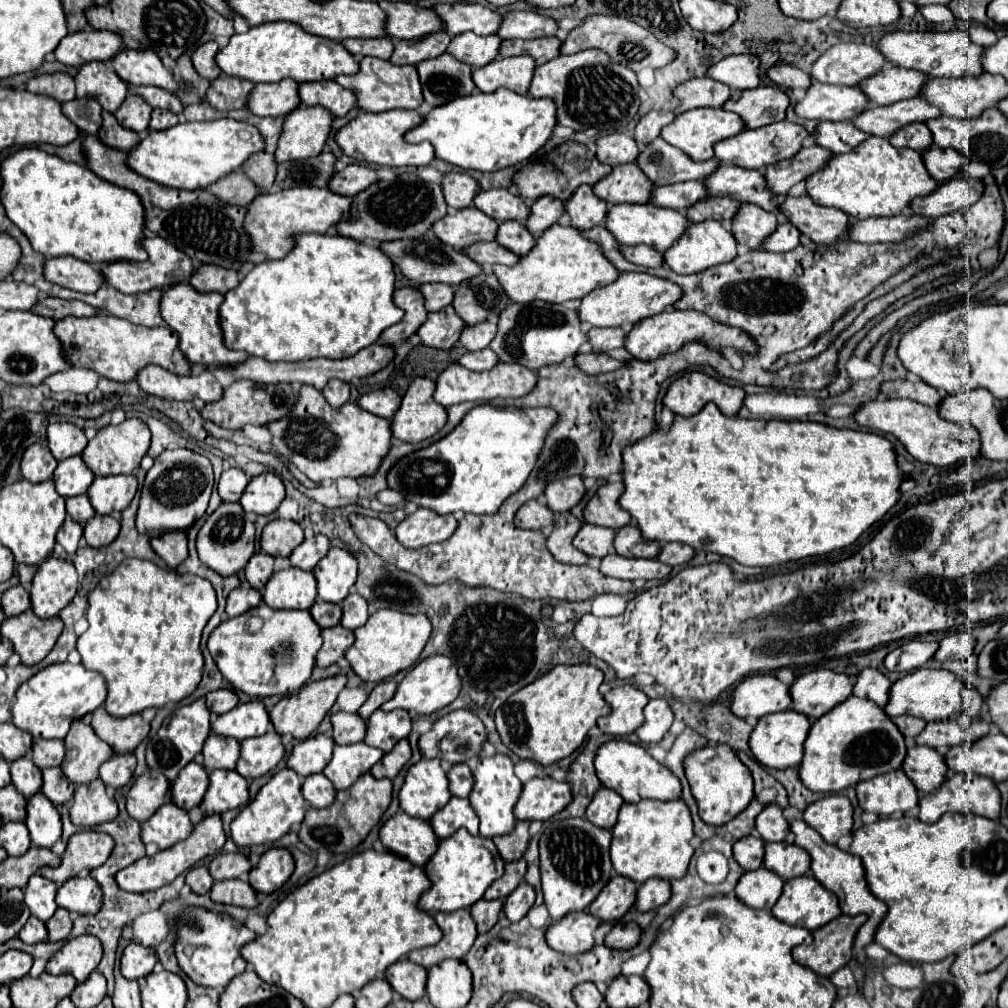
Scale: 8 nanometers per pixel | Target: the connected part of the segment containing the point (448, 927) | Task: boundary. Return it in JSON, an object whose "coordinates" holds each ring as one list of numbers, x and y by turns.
{"coordinates":[[451,911,451,913,435,913,435,923,443,931,443,939,437,945,415,949,409,959,425,969,431,969,443,959,463,959,463,955,471,949,477,929,469,911]]}

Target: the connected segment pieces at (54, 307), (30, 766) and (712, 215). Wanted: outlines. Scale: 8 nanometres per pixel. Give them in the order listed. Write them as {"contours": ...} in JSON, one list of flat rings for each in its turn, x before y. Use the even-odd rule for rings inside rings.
{"contours":[[[45,297,41,299,35,307,35,313,43,317,51,317,55,321,65,319,65,317,93,317,99,313,99,309,81,303,81,301,65,301,65,299,55,299,55,297]],[[19,757,19,761,11,763,11,781,25,797,41,791,41,771,29,757]],[[709,197,705,201,695,203,693,207,687,209,687,219,689,221,707,221,707,219,717,219,729,227,733,221,737,209,741,207,741,201,735,201,731,197]]]}

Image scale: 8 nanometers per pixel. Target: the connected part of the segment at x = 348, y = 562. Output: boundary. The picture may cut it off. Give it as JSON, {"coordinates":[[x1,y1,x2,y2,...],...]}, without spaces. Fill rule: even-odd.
{"coordinates":[[329,549,315,567,317,595,329,603,341,603,357,579,357,561,345,549]]}

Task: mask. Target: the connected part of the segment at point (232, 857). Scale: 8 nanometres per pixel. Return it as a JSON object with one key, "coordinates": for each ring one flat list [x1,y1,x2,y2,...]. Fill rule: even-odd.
{"coordinates":[[221,853,213,857,209,865,209,873,213,875,215,881,245,877,249,871,251,871,251,863,243,853]]}

